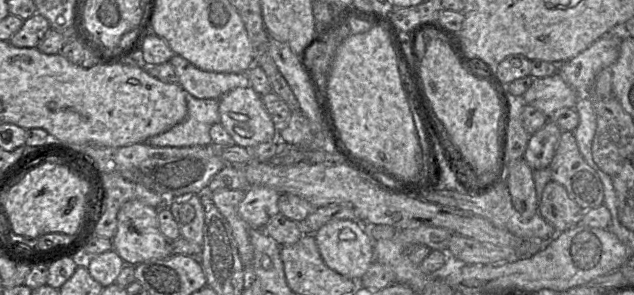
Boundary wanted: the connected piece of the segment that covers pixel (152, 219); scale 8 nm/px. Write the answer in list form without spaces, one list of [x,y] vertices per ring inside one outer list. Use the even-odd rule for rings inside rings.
[[[139,200],[124,203],[117,215],[116,233],[112,240],[112,247],[123,259],[125,264],[137,264],[161,260],[173,254],[170,240],[160,230],[158,209]]]

